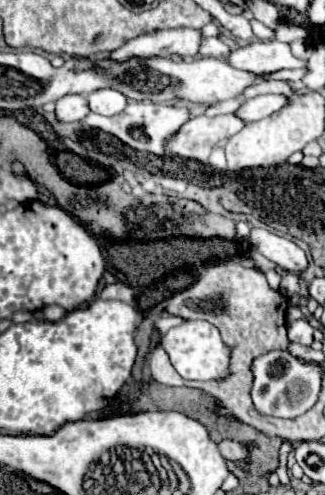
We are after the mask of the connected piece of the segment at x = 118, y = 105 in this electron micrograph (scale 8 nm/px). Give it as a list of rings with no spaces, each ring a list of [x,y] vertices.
[[[98,89],[88,95],[90,109],[100,115],[118,115],[128,105],[128,99],[116,89]]]

